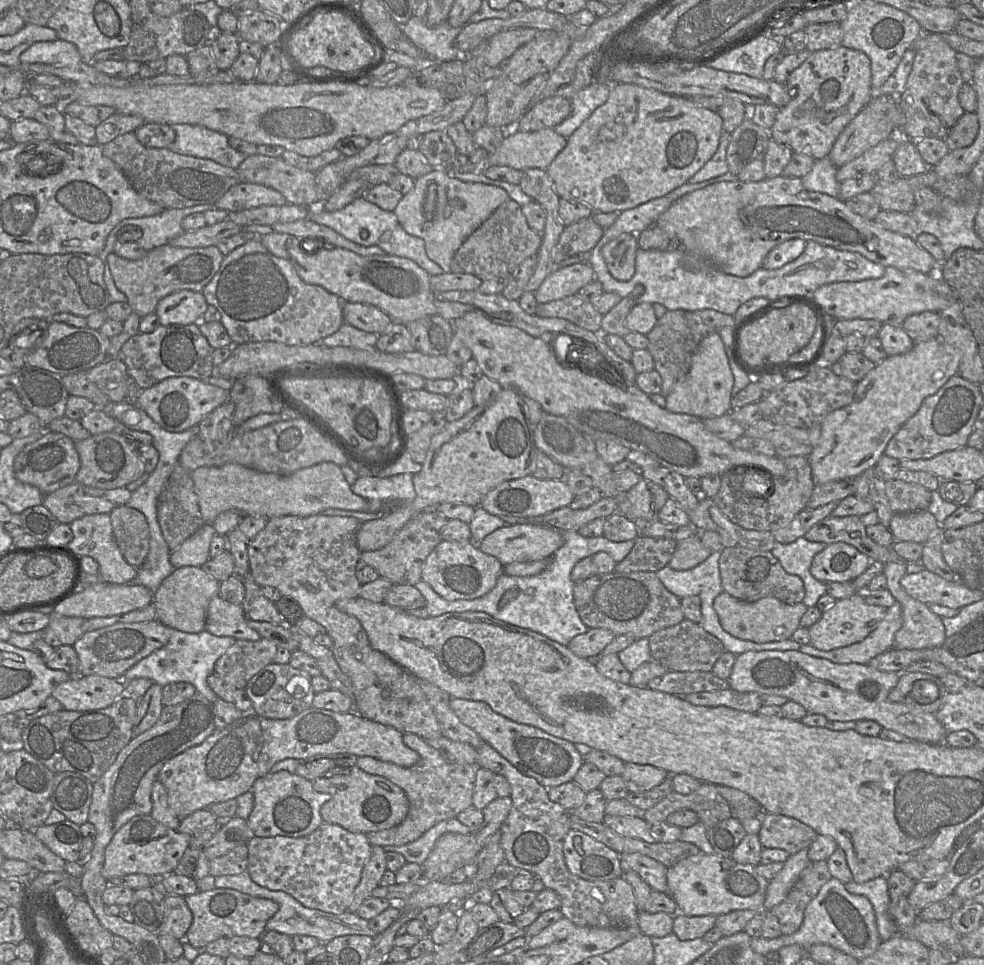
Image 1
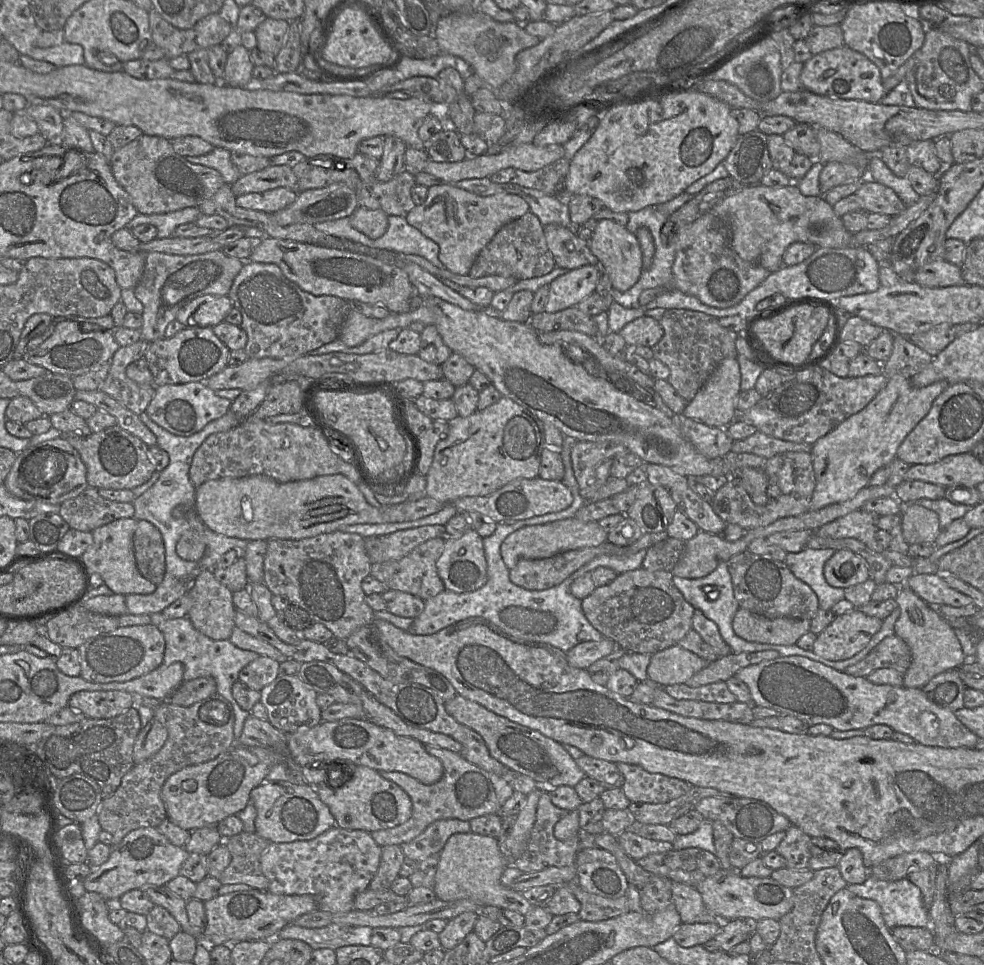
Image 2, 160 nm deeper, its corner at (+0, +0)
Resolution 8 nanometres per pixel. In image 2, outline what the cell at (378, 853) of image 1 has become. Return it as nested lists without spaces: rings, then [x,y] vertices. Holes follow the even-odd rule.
[[[400,845],[383,846],[378,870],[368,888],[376,891],[390,889],[393,881],[399,876],[405,857]]]

